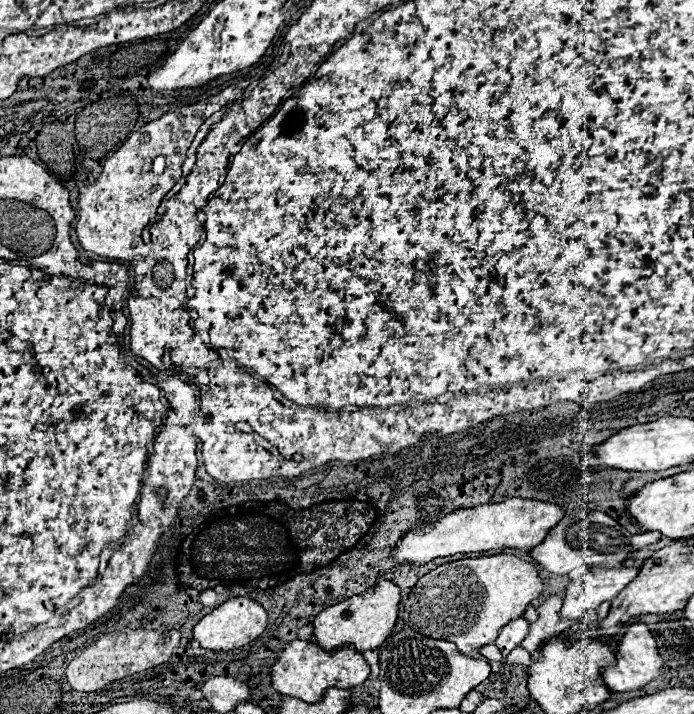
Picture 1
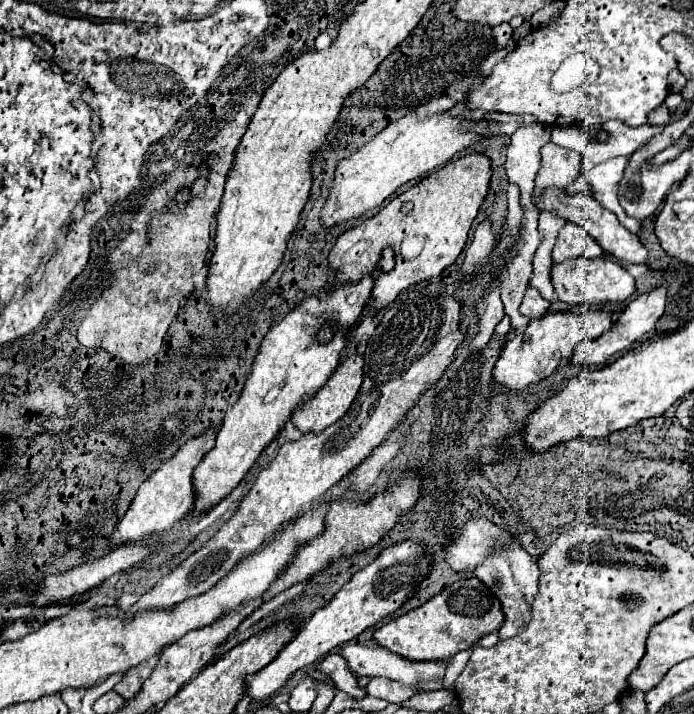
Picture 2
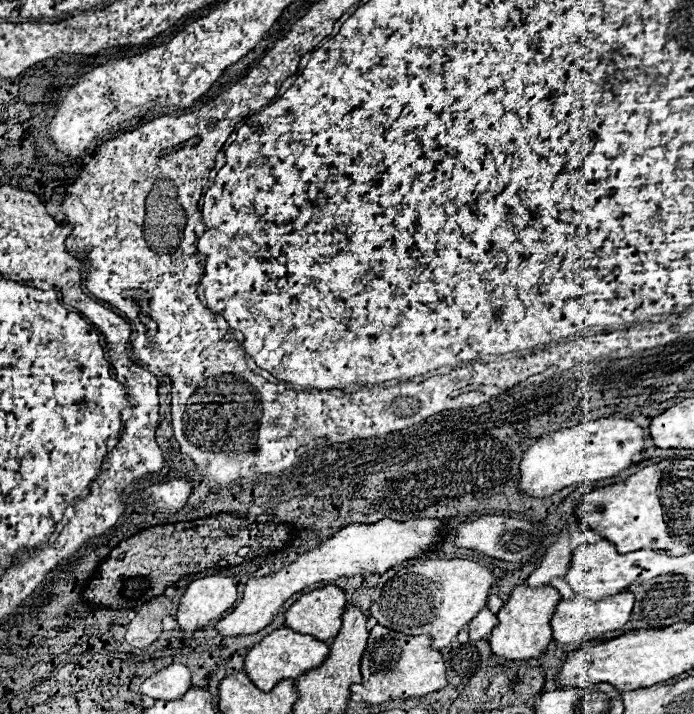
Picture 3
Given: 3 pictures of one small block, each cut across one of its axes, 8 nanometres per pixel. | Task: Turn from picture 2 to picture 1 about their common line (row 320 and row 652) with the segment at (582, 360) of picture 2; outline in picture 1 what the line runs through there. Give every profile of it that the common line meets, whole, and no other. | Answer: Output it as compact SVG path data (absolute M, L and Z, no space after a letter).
M632 622L626 626L626 632L620 640L618 652L616 652L616 662L612 666L604 668L604 682L610 690L614 692L630 692L630 690L640 690L648 682L652 682L662 668L662 658L656 652L656 640L642 622Z

